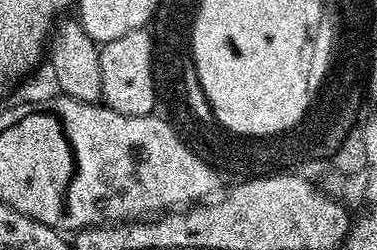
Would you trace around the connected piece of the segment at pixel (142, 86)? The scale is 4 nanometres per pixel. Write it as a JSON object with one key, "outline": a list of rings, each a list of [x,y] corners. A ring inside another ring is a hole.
{"outline":[[[141,29],[129,32],[125,36],[117,36],[117,40],[102,43],[99,51],[103,102],[109,109],[121,112],[125,116],[145,116],[154,111],[157,89],[154,74],[157,70],[153,63],[156,61],[157,53],[155,54],[155,46],[147,33],[146,29]]]}

